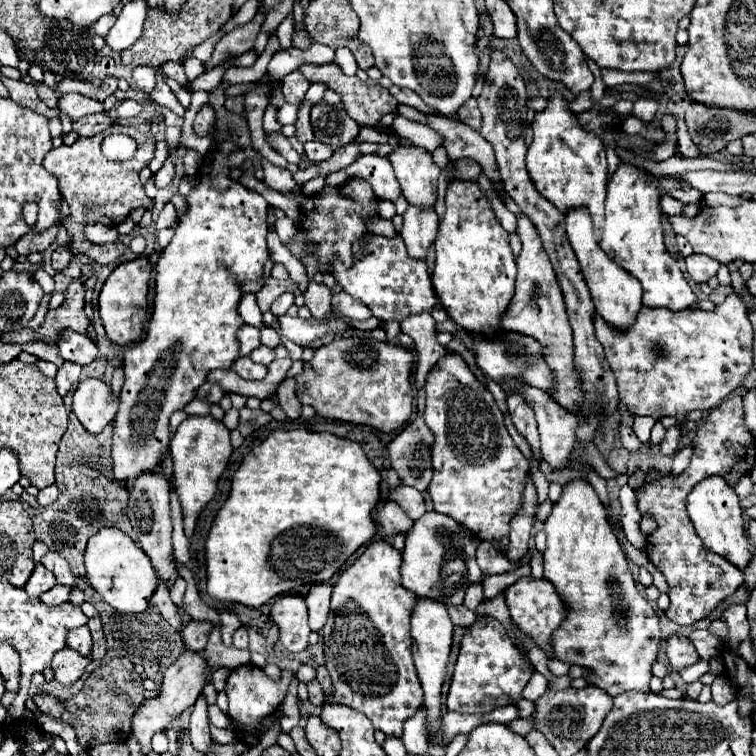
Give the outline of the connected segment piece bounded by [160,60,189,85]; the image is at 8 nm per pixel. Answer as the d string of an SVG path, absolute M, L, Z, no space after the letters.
M168 61L163 64L163 67L160 68L162 73L165 73L167 77L171 77L171 79L175 79L177 83L181 83L181 85L185 85L189 79L187 79L187 75L185 75L183 61Z

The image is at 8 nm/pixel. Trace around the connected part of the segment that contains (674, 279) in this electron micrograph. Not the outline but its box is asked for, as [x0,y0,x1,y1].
[599,161,695,311]

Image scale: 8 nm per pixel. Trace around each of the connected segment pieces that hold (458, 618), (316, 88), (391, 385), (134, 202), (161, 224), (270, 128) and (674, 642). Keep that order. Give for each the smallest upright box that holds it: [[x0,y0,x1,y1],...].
[[447,605,477,627],[303,81,327,105],[295,337,415,433],[43,125,155,265],[155,203,177,229],[263,105,281,133],[667,637,699,671]]

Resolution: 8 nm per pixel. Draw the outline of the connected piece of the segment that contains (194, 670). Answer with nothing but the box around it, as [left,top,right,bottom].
[133,649,209,751]

